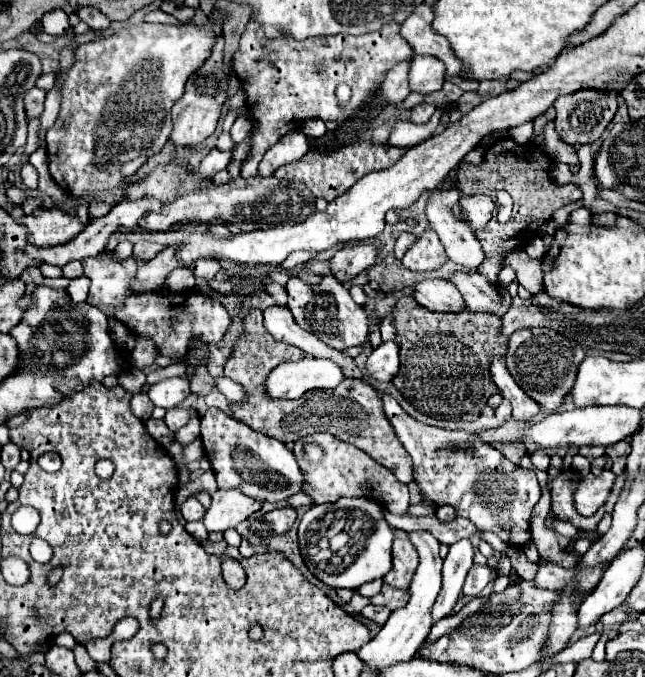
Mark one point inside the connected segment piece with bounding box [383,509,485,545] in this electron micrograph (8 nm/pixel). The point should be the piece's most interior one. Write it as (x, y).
(458, 529)

